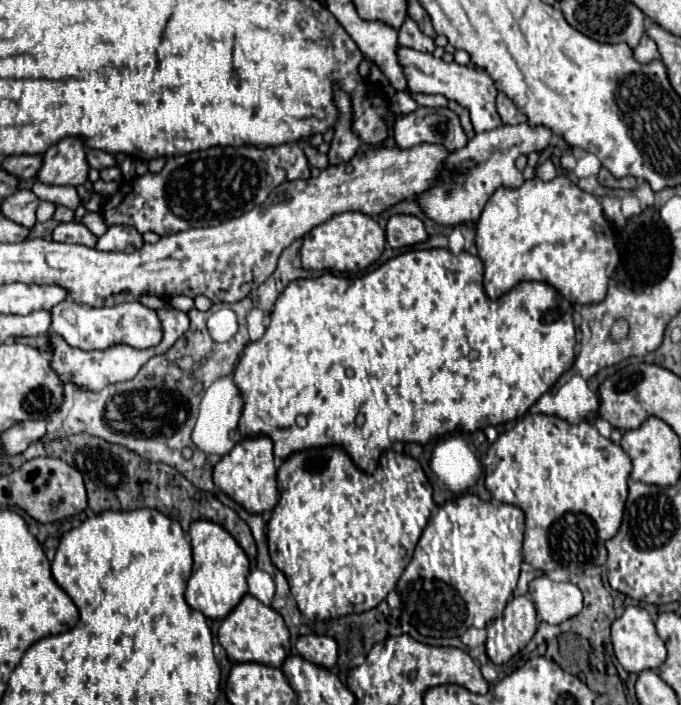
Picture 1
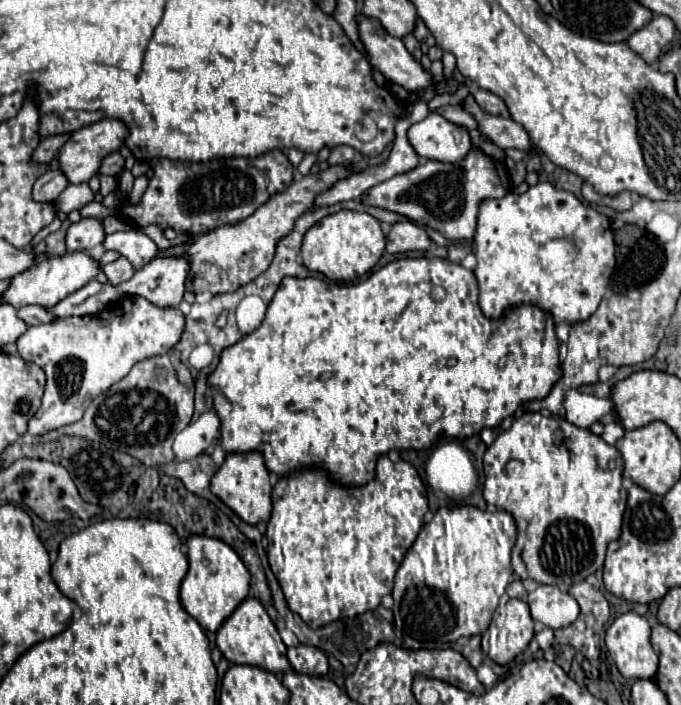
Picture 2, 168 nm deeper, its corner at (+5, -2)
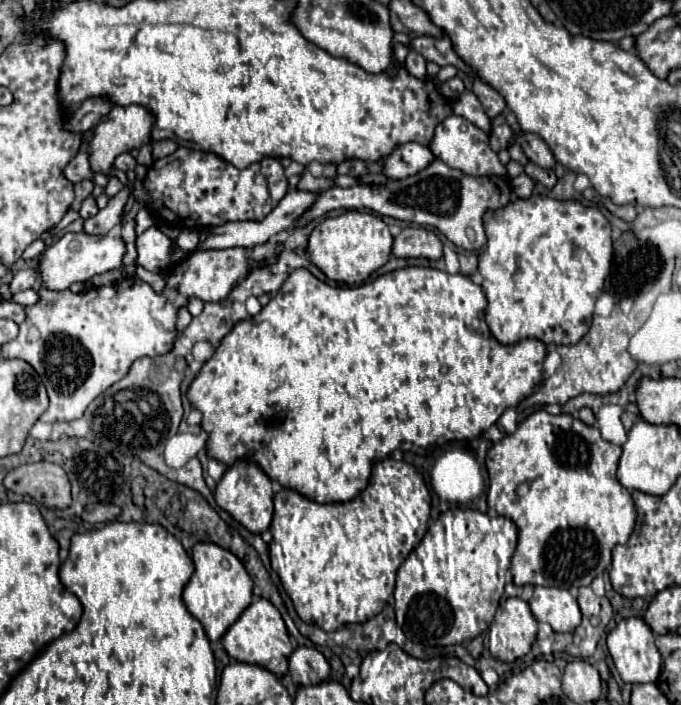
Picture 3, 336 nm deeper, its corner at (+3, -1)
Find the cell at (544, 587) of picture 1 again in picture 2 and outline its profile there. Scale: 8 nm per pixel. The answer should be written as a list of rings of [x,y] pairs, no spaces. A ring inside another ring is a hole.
[[[539,584],[527,594],[531,618],[549,628],[565,628],[579,616],[579,604],[571,594],[563,594],[557,586]]]

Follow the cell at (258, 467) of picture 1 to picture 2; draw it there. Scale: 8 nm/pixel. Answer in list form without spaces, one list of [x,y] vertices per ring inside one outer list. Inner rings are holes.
[[[237,452],[227,454],[223,466],[213,474],[211,492],[221,498],[243,522],[255,526],[259,522],[267,522],[271,516],[271,482],[269,470],[265,468],[263,454],[259,452]]]

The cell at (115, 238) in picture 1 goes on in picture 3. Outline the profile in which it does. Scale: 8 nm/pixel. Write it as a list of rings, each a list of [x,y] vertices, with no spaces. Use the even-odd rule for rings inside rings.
[[[157,227],[147,229],[145,233],[137,235],[135,247],[137,247],[137,261],[123,269],[125,277],[135,275],[137,267],[143,267],[147,271],[163,271],[169,265],[169,249],[173,241],[165,237]]]

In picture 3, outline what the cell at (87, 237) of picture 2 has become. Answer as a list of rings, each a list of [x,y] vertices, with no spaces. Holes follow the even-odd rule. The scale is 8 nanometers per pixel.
[[[125,185],[115,197],[109,199],[109,205],[105,209],[101,209],[95,217],[89,217],[85,221],[83,231],[89,235],[107,235],[107,231],[111,231],[121,221],[121,213],[127,199],[129,199],[129,187]]]

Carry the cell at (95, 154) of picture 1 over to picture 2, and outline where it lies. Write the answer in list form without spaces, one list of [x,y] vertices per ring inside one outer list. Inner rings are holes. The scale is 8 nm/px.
[[[113,152],[113,154],[109,154],[105,160],[103,160],[103,164],[101,164],[101,174],[111,174],[111,176],[117,176],[117,174],[121,174],[123,172],[123,166],[125,166],[125,160],[123,160],[123,156],[119,154],[119,152]]]

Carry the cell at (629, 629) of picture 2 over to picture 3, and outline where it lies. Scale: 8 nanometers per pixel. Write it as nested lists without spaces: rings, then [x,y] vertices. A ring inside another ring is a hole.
[[[629,617],[617,623],[615,629],[611,629],[607,635],[607,648],[613,663],[625,683],[651,683],[659,677],[661,671],[661,653],[655,647],[655,637],[651,627],[639,619],[639,617]]]

